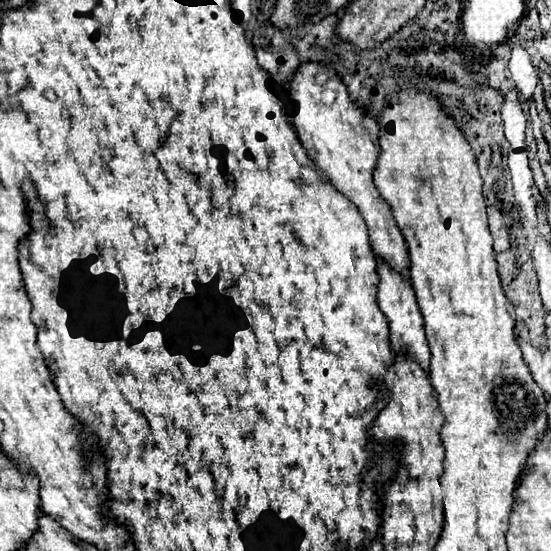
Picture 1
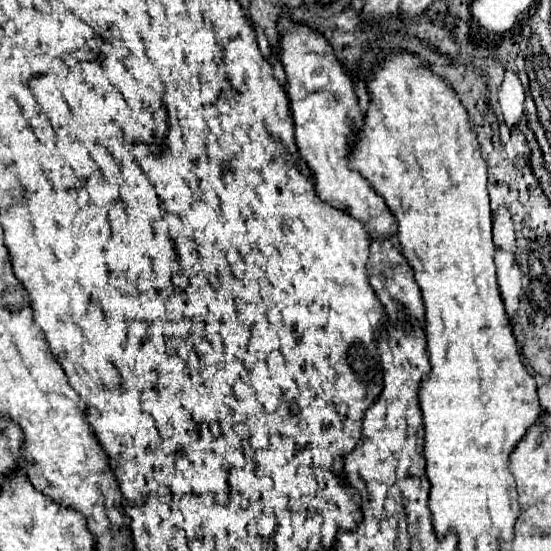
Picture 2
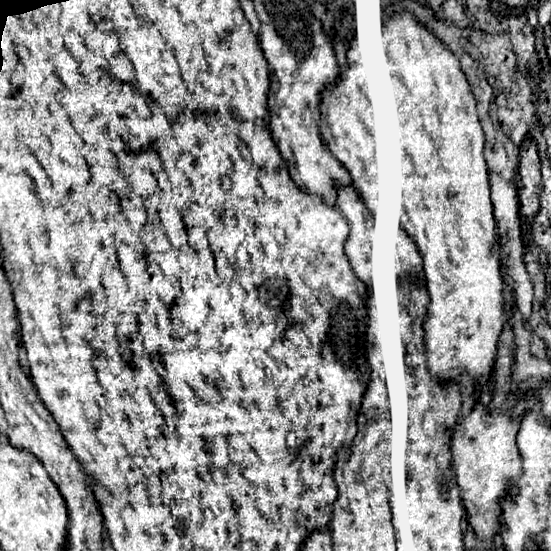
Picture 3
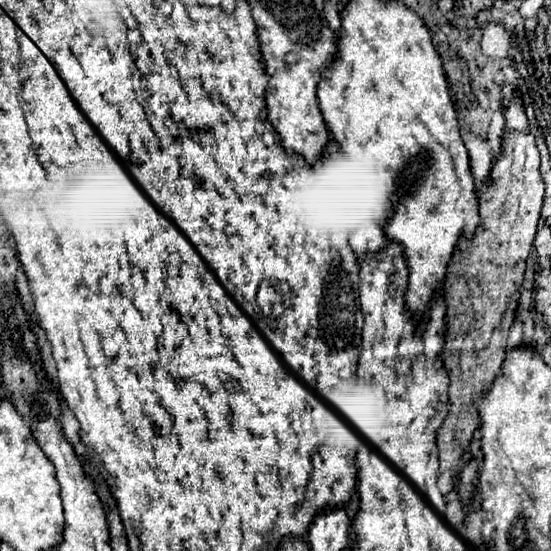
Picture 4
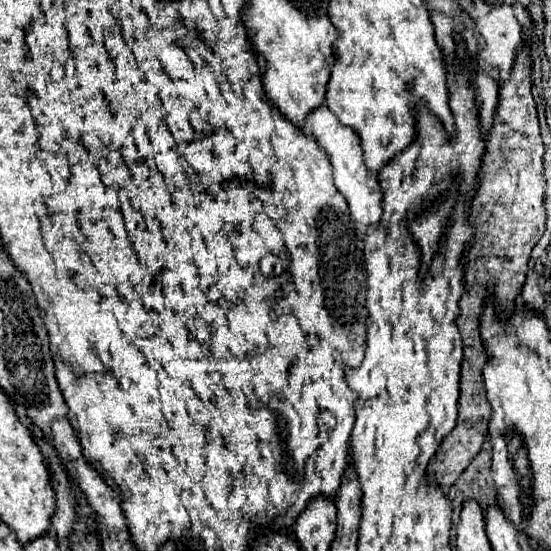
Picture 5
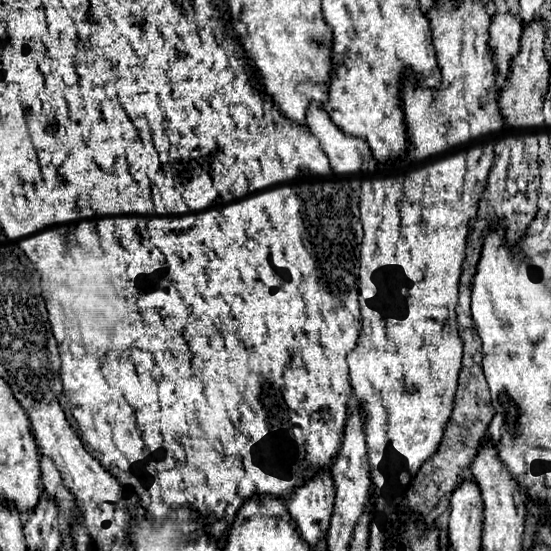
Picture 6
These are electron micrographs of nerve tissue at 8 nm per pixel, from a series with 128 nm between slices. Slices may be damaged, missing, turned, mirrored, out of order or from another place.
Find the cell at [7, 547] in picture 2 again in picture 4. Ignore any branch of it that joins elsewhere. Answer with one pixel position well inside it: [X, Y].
[23, 501]

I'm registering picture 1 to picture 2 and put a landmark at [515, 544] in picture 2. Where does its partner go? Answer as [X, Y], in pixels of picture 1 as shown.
[511, 535]

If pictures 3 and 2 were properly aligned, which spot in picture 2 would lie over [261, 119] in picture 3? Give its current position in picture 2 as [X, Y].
[271, 118]

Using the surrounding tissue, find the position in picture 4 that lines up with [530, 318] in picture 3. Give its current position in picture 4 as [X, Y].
[512, 325]

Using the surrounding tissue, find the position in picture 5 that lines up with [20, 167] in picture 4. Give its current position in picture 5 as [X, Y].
[11, 175]

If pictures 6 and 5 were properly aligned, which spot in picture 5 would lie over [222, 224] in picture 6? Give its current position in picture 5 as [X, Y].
[225, 236]

